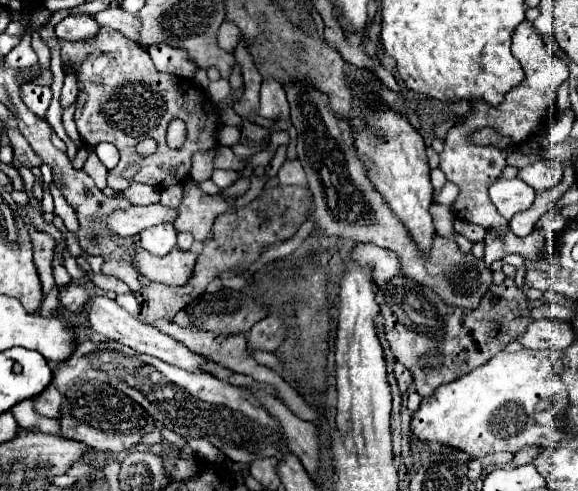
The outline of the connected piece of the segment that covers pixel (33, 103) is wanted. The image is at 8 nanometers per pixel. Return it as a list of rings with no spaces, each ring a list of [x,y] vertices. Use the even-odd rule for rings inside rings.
[[[22,85],[20,97],[28,105],[28,109],[32,109],[32,113],[36,113],[38,117],[44,117],[46,119],[46,111],[48,111],[50,101],[52,101],[52,91],[48,87]]]

